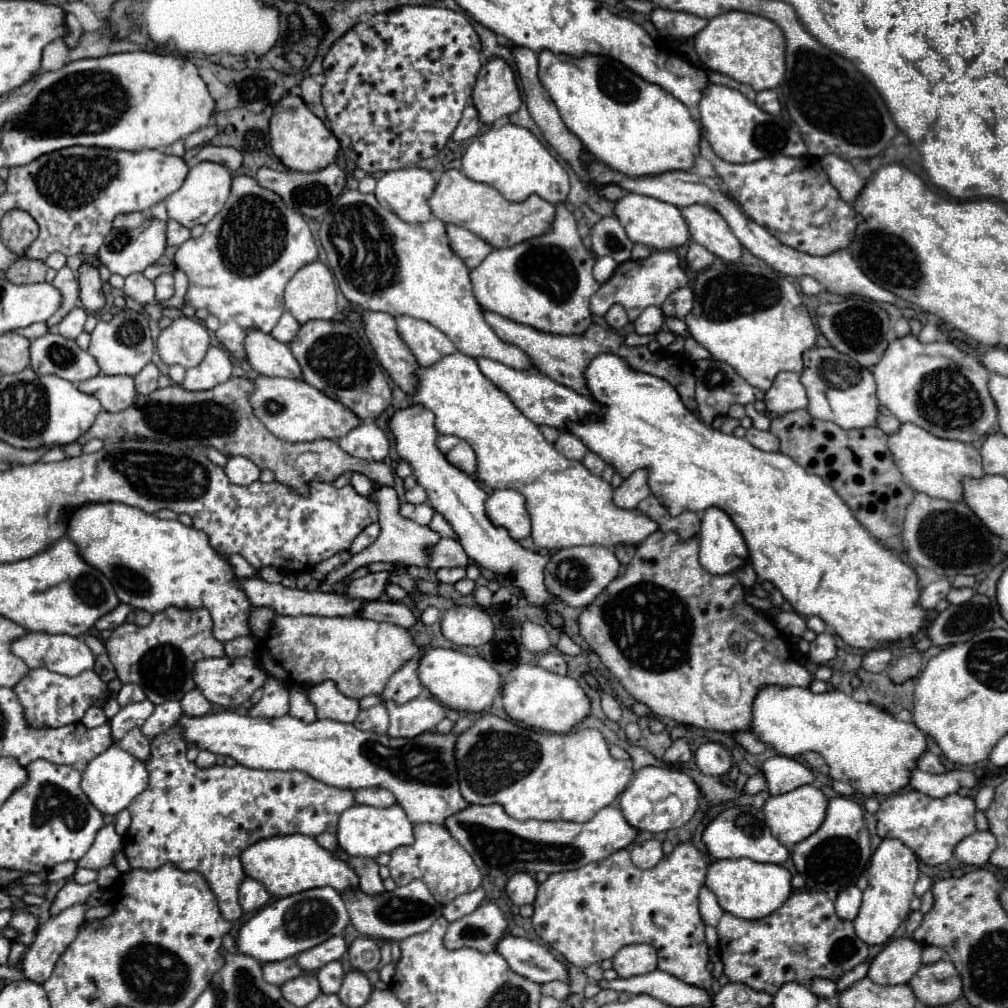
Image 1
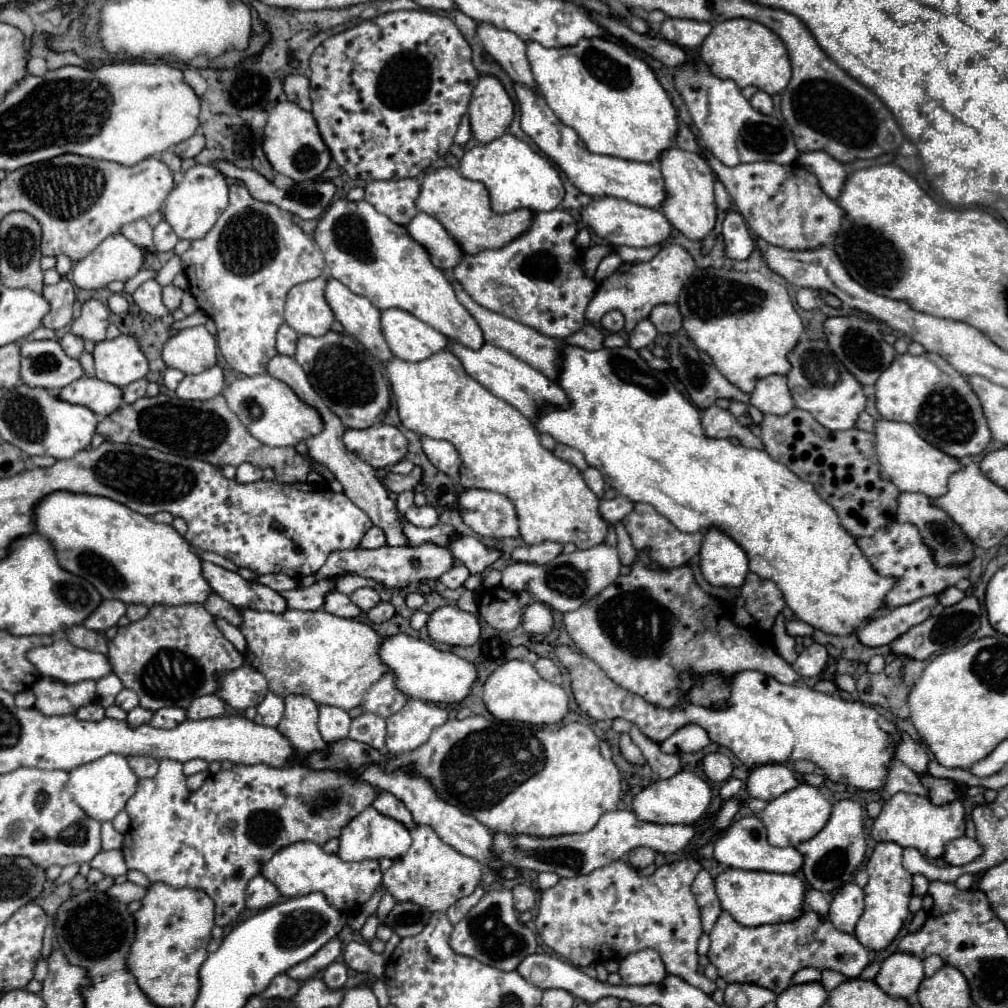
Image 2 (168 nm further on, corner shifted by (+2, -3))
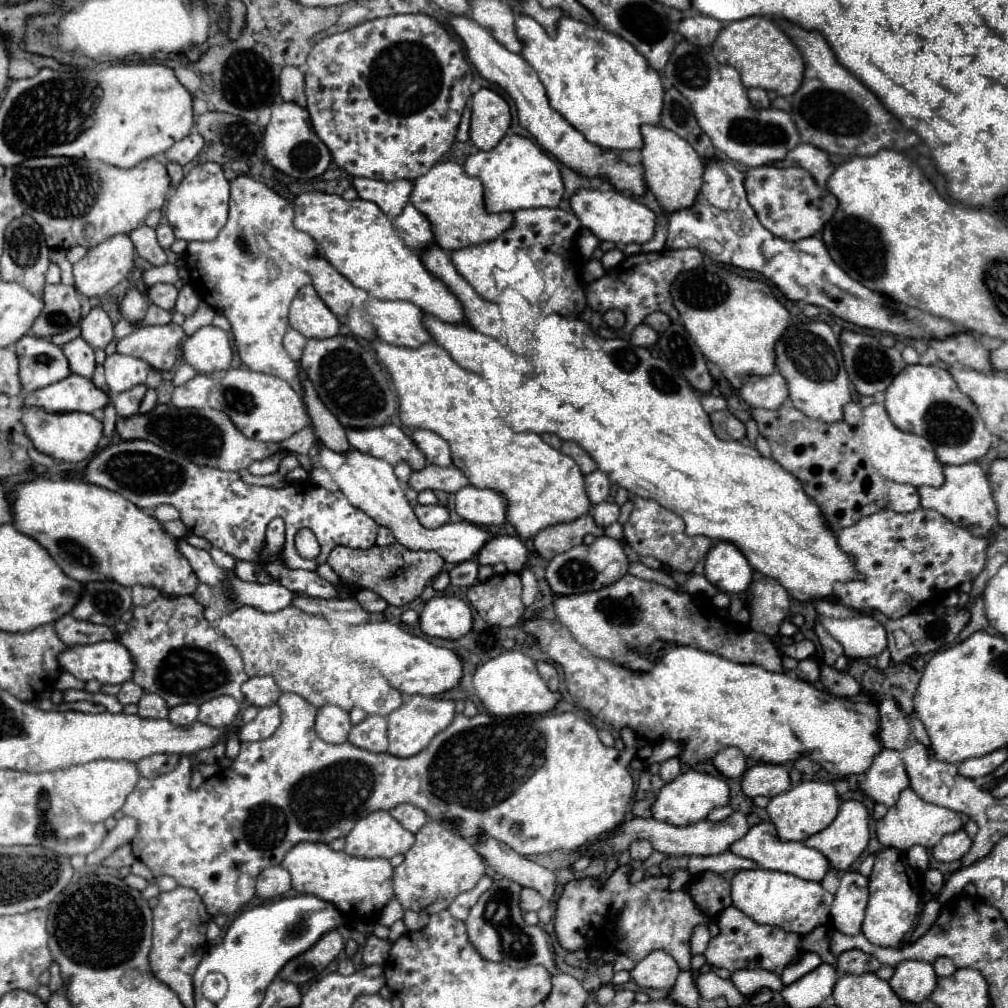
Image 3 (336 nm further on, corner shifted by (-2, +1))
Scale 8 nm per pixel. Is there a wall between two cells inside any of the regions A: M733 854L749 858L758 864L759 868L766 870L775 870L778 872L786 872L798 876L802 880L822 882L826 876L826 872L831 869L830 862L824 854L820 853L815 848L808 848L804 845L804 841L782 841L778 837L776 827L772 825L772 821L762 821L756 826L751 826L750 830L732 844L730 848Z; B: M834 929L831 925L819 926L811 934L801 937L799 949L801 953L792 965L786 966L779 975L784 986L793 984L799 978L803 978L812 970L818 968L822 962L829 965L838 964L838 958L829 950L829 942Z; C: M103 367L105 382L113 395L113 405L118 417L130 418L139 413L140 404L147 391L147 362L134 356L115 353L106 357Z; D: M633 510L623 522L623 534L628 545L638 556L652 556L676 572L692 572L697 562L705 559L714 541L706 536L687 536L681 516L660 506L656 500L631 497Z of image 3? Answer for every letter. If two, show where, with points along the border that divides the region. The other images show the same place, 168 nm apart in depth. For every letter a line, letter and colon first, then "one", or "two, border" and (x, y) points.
A: one
B: two, border (801, 953), (807, 950), (813, 951), (823, 961)
C: two, border (144, 384), (134, 385), (113, 395)
D: one

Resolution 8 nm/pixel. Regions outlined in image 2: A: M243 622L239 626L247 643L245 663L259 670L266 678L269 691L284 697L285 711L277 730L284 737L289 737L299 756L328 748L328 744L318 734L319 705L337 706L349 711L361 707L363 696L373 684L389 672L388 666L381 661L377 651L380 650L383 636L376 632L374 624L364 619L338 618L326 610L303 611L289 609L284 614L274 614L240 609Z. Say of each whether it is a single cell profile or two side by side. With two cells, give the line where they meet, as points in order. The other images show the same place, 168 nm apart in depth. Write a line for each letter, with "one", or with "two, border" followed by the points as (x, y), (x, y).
A: two, border (284, 697), (288, 693), (299, 693), (310, 697), (318, 705)

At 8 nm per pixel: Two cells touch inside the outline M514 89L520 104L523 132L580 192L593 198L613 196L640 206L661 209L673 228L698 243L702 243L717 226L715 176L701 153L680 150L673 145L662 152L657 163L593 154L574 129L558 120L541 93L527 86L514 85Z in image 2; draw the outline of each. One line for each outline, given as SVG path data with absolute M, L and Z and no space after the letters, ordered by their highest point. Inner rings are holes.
M514 85L514 89L520 104L523 132L528 134L541 153L568 177L576 189L593 198L613 196L640 206L661 209L668 193L665 193L664 178L658 162L632 162L614 156L593 154L588 151L574 129L558 120L541 93L531 90L527 86Z
M676 145L662 152L658 163L668 193L661 206L664 217L688 240L702 243L717 226L714 173L701 153L680 150Z

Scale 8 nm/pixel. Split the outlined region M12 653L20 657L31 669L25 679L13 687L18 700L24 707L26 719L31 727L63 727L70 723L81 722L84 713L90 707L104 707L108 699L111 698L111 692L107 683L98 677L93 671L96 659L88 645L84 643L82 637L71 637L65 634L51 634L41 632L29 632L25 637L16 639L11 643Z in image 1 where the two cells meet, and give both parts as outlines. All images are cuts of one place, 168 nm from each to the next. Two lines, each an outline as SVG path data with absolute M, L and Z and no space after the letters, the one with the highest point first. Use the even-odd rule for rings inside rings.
M29 632L25 637L11 643L12 653L20 657L30 669L45 667L53 673L75 677L84 671L93 670L96 659L82 637L71 637L65 634Z
M45 667L31 669L25 679L21 679L21 682L13 687L13 691L24 707L28 724L31 727L44 728L79 723L90 707L104 707L112 695L107 683L102 681L93 670L84 671L75 677L68 677L53 673Z

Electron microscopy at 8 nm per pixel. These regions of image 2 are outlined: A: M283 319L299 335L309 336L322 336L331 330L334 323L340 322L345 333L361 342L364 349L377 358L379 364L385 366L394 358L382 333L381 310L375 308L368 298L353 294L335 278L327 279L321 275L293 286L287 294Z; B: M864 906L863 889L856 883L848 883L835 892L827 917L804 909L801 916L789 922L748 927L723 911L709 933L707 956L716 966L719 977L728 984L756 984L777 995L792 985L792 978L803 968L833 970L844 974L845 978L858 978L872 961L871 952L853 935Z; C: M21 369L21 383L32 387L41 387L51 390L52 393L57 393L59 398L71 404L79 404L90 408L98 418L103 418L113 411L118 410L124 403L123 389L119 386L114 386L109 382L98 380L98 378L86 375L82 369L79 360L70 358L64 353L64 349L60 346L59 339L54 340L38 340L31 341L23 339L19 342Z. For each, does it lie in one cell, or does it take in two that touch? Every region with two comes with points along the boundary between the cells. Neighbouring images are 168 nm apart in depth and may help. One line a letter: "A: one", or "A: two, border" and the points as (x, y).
A: two, border (327, 279), (323, 296), (336, 321)
B: two, border (827, 916), (829, 921), (838, 929), (852, 934)
C: two, border (85, 375), (71, 381), (57, 393)

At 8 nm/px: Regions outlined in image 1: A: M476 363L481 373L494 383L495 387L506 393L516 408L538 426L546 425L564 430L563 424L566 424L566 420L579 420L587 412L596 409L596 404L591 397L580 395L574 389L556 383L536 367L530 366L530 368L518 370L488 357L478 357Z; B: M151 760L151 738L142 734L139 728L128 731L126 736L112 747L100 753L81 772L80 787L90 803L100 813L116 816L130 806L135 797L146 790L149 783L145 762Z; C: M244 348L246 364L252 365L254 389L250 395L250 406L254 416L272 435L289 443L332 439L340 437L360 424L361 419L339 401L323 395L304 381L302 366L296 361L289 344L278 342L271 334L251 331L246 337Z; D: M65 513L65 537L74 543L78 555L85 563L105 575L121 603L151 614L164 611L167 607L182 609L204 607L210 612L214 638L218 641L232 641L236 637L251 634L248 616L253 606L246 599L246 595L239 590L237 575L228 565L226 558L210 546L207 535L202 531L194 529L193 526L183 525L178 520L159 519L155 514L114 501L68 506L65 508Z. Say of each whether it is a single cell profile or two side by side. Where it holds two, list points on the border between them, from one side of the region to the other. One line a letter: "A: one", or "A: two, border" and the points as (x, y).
A: one
B: two, border (118, 743), (124, 750), (144, 762)
C: two, border (256, 375), (264, 374), (267, 376), (281, 376), (303, 380)
D: one

